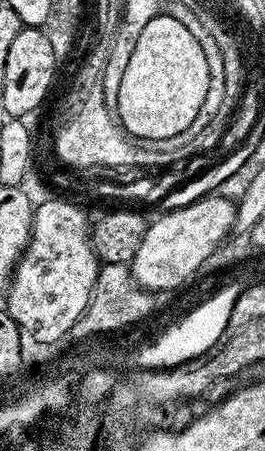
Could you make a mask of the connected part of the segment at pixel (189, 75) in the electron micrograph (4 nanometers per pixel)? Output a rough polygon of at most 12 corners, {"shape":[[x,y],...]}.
{"shape":[[149,19],[121,73],[124,133],[182,133],[207,90],[193,30]]}

